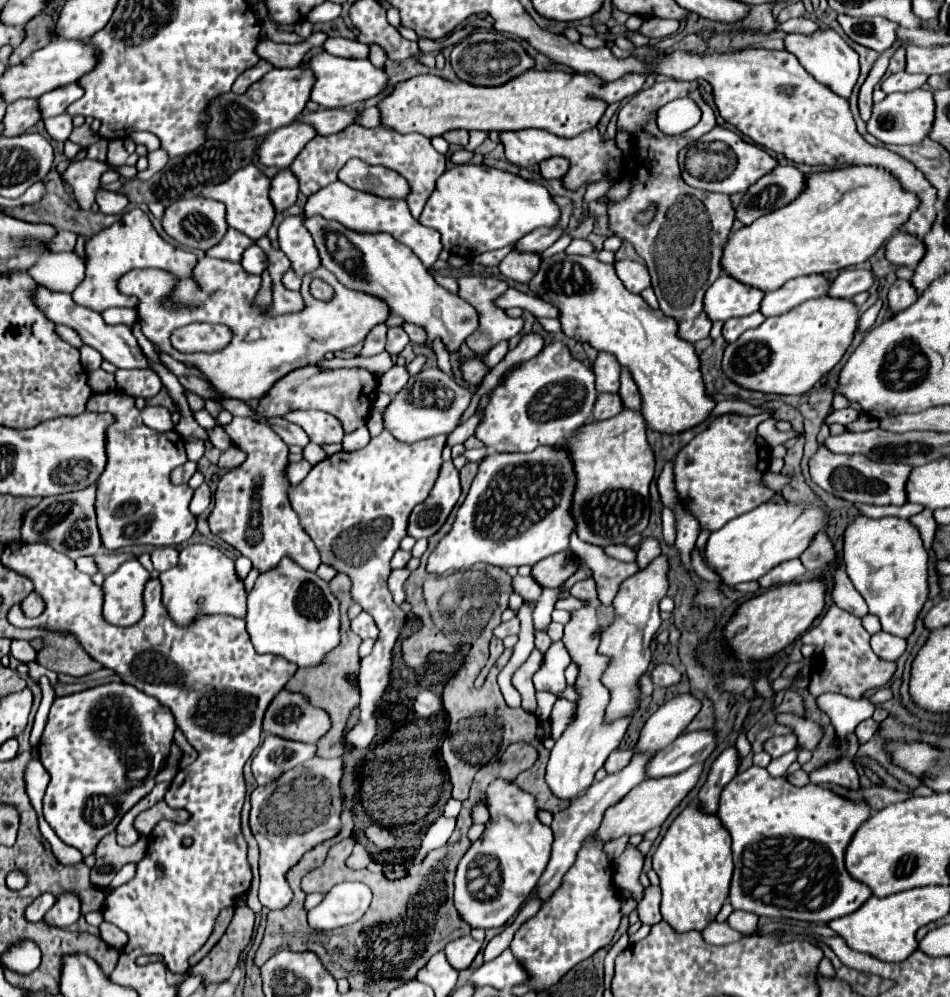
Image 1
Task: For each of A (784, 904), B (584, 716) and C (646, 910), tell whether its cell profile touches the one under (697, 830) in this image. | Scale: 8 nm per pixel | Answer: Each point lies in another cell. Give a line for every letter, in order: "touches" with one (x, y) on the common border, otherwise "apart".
A: touches (730, 850)
B: apart
C: touches (659, 902)

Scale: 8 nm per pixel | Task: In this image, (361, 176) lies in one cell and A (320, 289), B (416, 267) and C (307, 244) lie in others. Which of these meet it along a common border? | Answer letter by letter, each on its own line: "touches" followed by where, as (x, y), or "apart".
A: apart
B: apart
C: apart

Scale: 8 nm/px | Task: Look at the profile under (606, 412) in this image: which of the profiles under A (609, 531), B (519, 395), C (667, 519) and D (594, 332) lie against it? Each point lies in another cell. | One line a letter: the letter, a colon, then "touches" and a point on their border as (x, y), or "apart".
A: touches (609, 418)
B: touches (593, 407)
C: apart
D: apart

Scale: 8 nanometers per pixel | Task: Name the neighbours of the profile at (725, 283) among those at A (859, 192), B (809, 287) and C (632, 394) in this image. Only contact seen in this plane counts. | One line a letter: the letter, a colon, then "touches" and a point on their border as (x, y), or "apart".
A: touches (743, 283)
B: touches (760, 301)
C: apart

